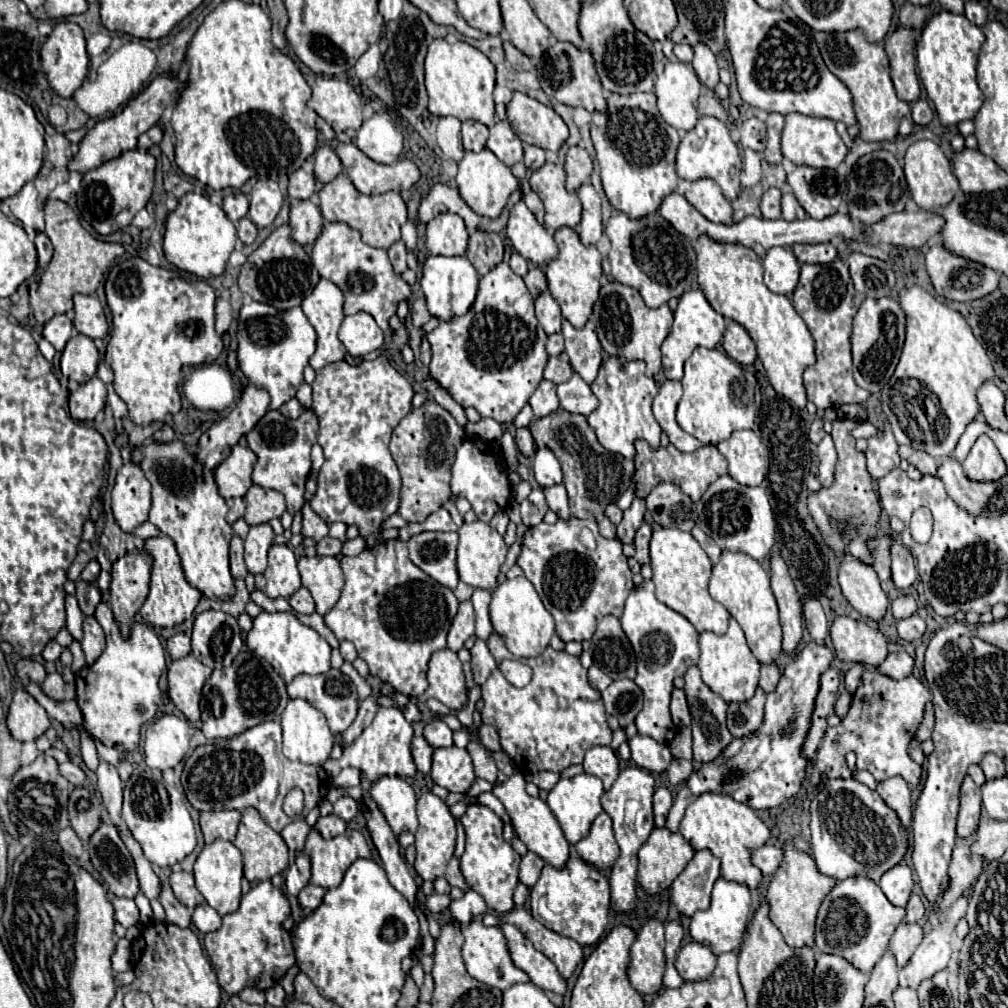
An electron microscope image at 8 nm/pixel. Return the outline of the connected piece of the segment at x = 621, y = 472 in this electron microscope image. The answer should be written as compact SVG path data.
M557 412L553 416L543 416L529 424L531 436L537 446L547 446L555 452L563 468L563 484L569 494L571 514L577 518L595 518L605 516L605 508L611 502L617 502L619 496L629 488L633 480L633 472L625 470L625 460L619 454L609 452L609 472L607 472L607 450L597 442L595 430L591 434L591 426L585 416Z

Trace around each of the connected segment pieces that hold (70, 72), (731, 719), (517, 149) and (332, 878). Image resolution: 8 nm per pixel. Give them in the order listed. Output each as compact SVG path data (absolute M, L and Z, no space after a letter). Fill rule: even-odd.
M73 22L55 24L51 36L45 40L45 44L41 48L41 62L43 62L43 70L47 74L49 86L61 98L71 98L75 94L75 90L83 84L83 80L87 76L87 68L89 68L89 56L85 50L85 36L83 36L81 26L73 24Z
M763 688L755 690L755 696L751 700L731 704L727 708L727 728L733 734L733 738L747 736L755 732L763 722L763 706L765 706L765 692Z
M507 120L491 126L487 148L507 166L513 166L523 160L523 142L517 138Z
M311 830L303 852L311 860L311 882L321 888L339 886L345 870L357 858L371 856L367 840L357 830L345 830L341 836L329 840Z

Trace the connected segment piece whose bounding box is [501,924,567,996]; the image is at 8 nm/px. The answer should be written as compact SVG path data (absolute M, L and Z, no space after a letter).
M503 924L501 930L507 938L515 966L527 972L527 976L535 986L563 996L567 990L567 980L563 980L557 966L543 952L535 950L533 944L513 924Z

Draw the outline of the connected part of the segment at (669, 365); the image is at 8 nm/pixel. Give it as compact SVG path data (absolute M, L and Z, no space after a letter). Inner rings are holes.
M689 290L689 292L685 292L679 298L679 306L677 306L677 310L675 310L673 316L675 318L673 318L671 332L669 332L669 336L665 338L665 342L661 346L661 352L663 352L663 372L665 372L667 380L681 380L683 364L691 356L691 352L697 346L715 348L717 342L721 340L725 328L727 328L727 322L725 322L725 318L719 312L715 312L711 308L711 304L707 302L707 298L703 296L701 290Z

